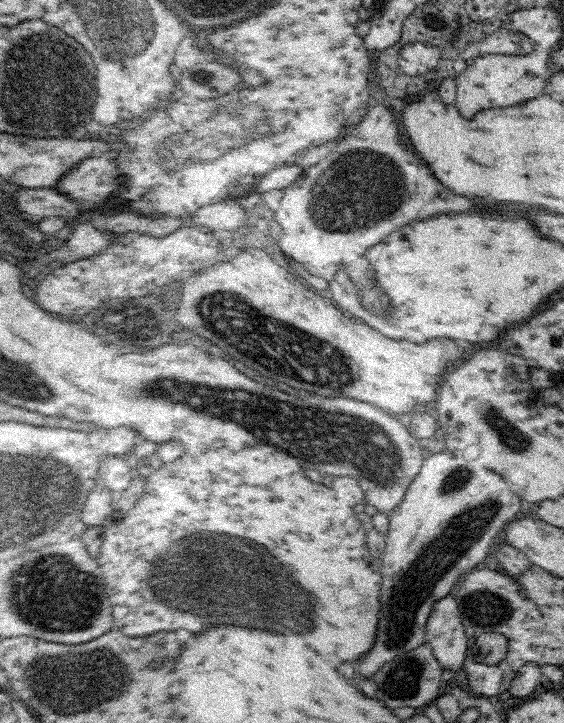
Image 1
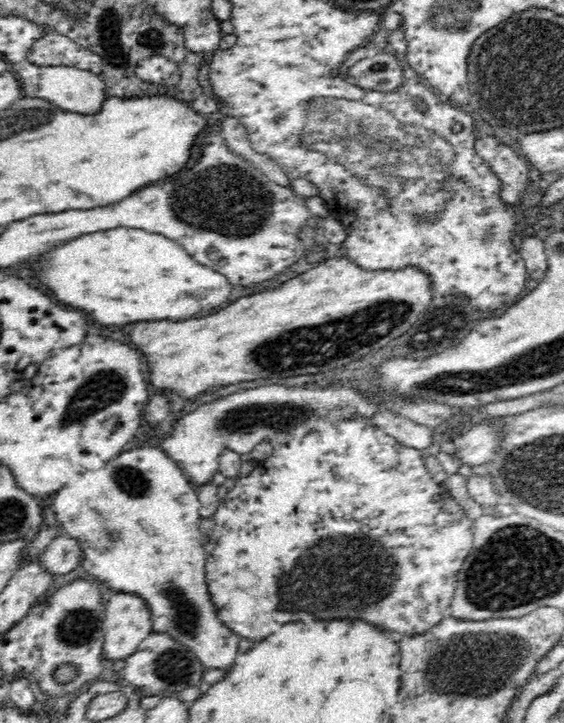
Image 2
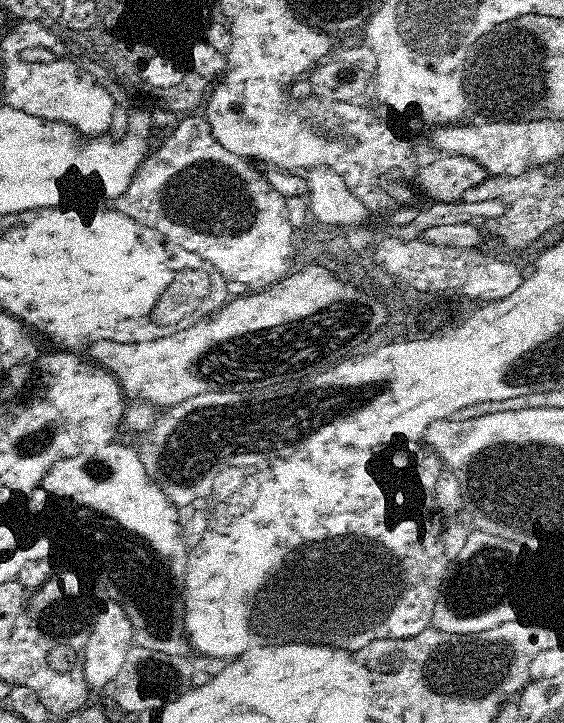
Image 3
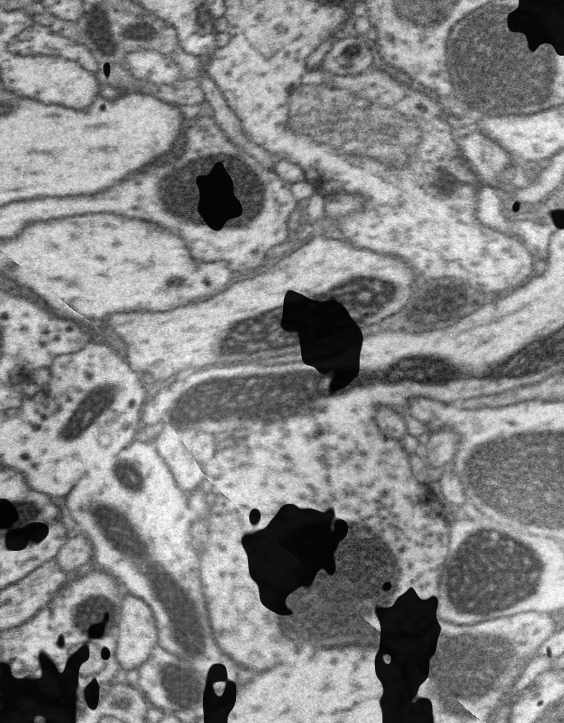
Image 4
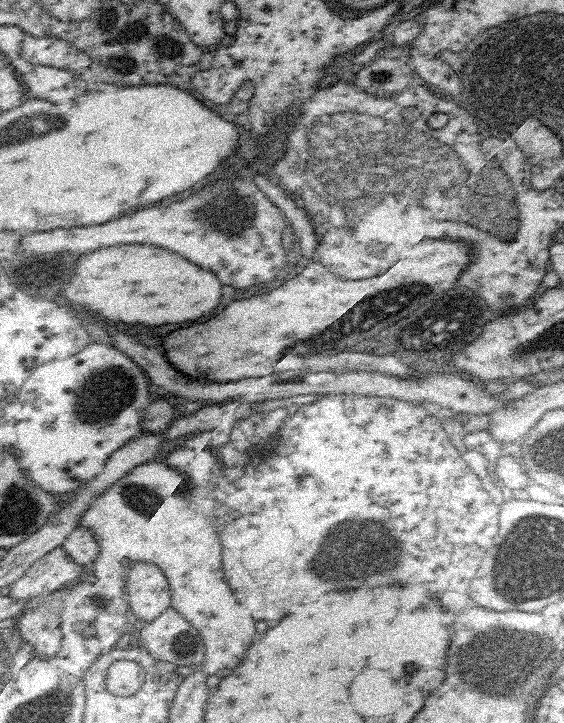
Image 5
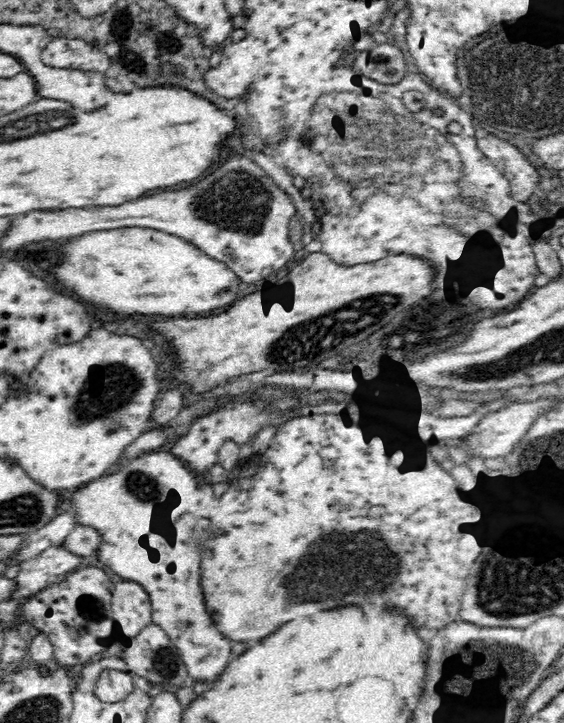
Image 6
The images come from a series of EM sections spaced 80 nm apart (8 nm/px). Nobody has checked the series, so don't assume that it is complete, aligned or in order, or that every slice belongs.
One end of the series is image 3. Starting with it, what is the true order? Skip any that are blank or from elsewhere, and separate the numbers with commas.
3, 1, 4, 2, 6, 5

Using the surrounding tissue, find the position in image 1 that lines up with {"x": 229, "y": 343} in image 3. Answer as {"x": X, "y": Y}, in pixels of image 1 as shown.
{"x": 337, "y": 348}

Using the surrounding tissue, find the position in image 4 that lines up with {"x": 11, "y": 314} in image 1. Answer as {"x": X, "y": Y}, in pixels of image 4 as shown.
{"x": 555, "y": 286}

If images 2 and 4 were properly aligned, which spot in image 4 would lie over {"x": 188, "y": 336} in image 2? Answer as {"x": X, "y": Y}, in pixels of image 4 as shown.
{"x": 178, "y": 320}

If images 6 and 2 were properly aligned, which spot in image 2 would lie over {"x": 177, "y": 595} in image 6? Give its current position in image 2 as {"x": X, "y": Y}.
{"x": 187, "y": 592}

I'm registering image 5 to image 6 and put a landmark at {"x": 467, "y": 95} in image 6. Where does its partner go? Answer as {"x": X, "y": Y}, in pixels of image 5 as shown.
{"x": 465, "y": 101}

